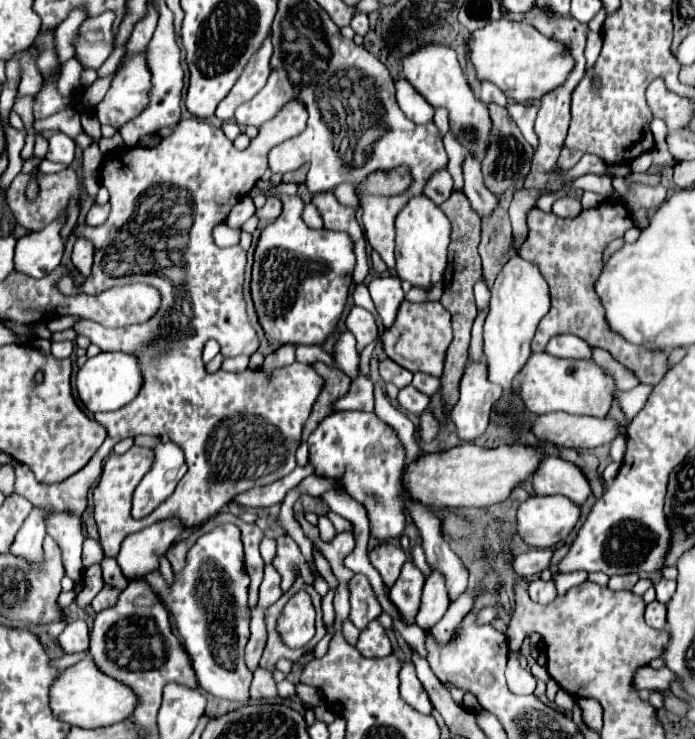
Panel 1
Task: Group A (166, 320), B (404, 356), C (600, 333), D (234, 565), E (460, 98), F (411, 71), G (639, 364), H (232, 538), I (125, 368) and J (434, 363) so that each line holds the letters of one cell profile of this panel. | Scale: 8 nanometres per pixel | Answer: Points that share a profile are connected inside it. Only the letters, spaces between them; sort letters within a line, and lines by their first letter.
A
B J
C G
D H
E F
I

